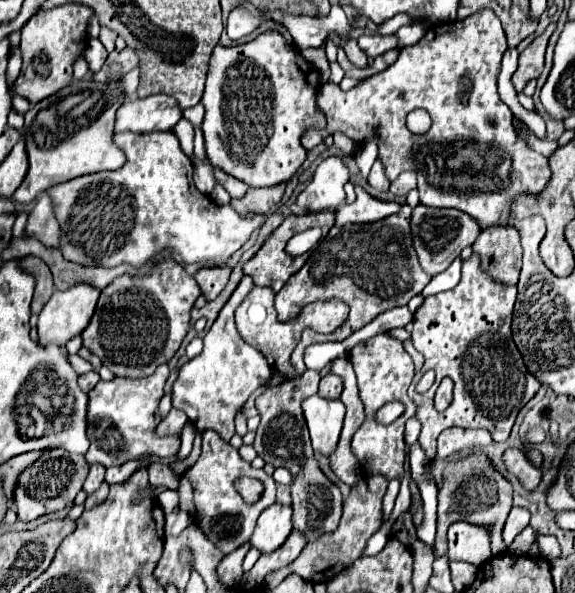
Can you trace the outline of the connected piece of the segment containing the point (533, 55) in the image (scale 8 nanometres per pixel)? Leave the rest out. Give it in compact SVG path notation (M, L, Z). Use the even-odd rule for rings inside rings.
M550 23L546 27L546 31L542 35L538 35L518 57L518 69L512 75L512 85L516 89L516 93L522 93L522 89L526 87L526 83L530 79L538 79L542 69L544 69L544 51L548 45L550 35L554 33L556 23Z

